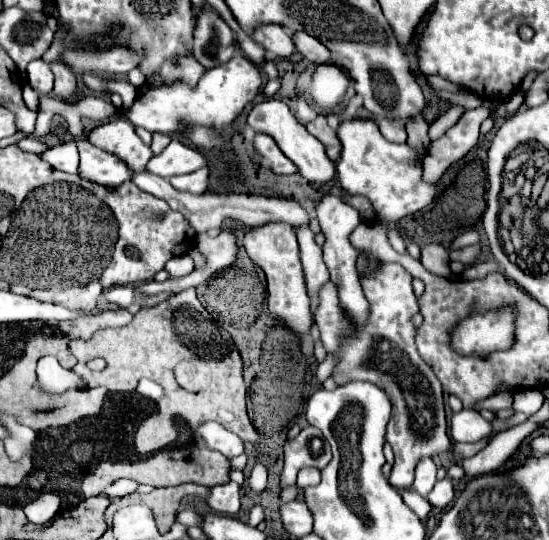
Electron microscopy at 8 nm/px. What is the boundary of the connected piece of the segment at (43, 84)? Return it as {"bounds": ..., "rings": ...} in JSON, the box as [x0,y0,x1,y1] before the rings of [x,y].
{"bounds":[28,60,54,94],"rings":[[[34,60],[28,64],[28,82],[30,86],[40,92],[40,94],[50,94],[54,88],[54,76],[50,72],[48,62],[44,60]]]}

